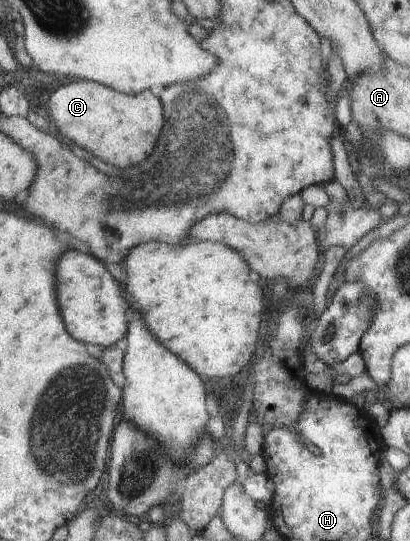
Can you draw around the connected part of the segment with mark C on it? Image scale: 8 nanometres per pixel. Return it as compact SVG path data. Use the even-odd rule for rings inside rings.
M85 79L68 83L56 89L50 94L48 105L50 114L48 119L56 125L62 137L73 140L75 144L85 148L82 151L91 152L97 158L101 158L103 162L116 166L123 171L142 163L153 152L155 142L157 142L157 138L161 134L161 128L165 124L163 106L161 106L159 98L155 98L149 90L128 95L108 86L103 86L98 82Z

